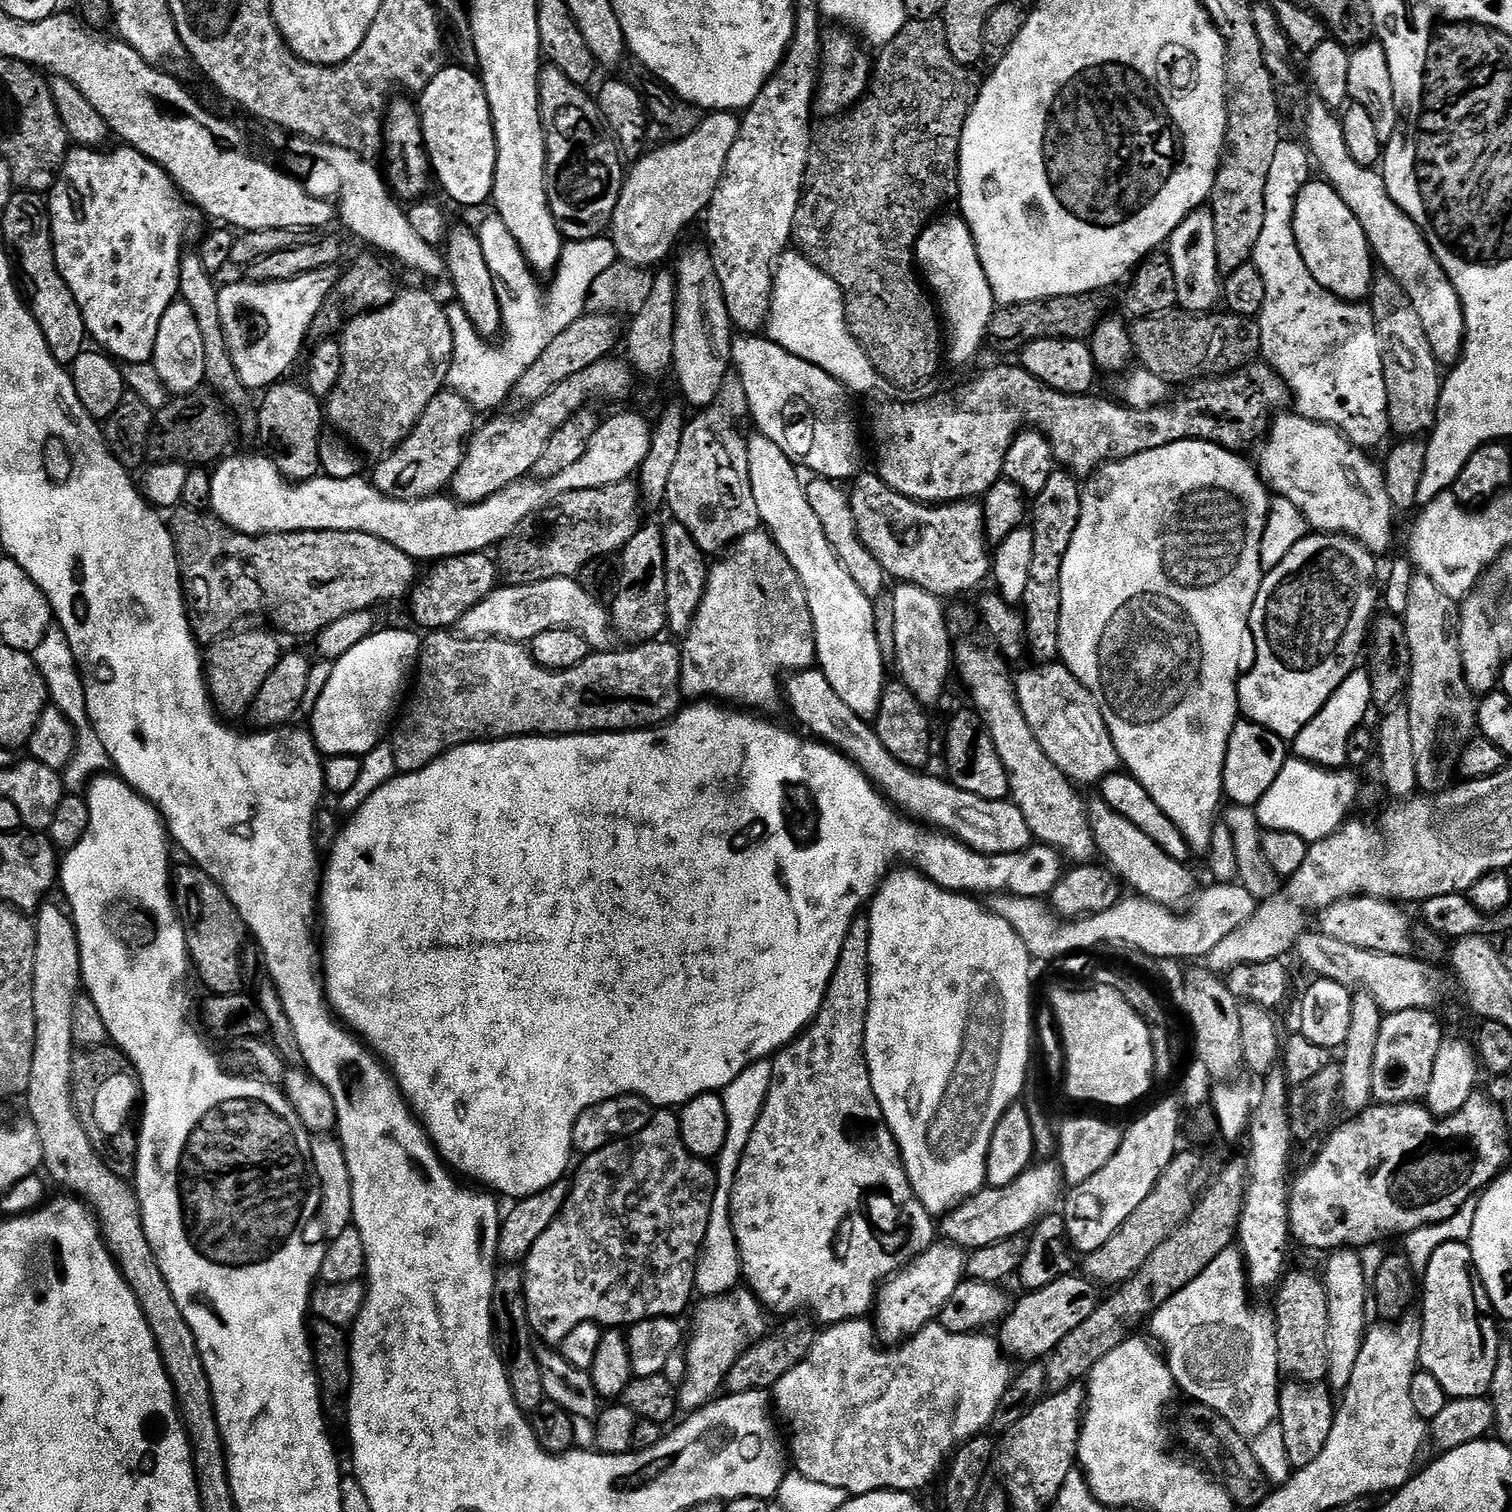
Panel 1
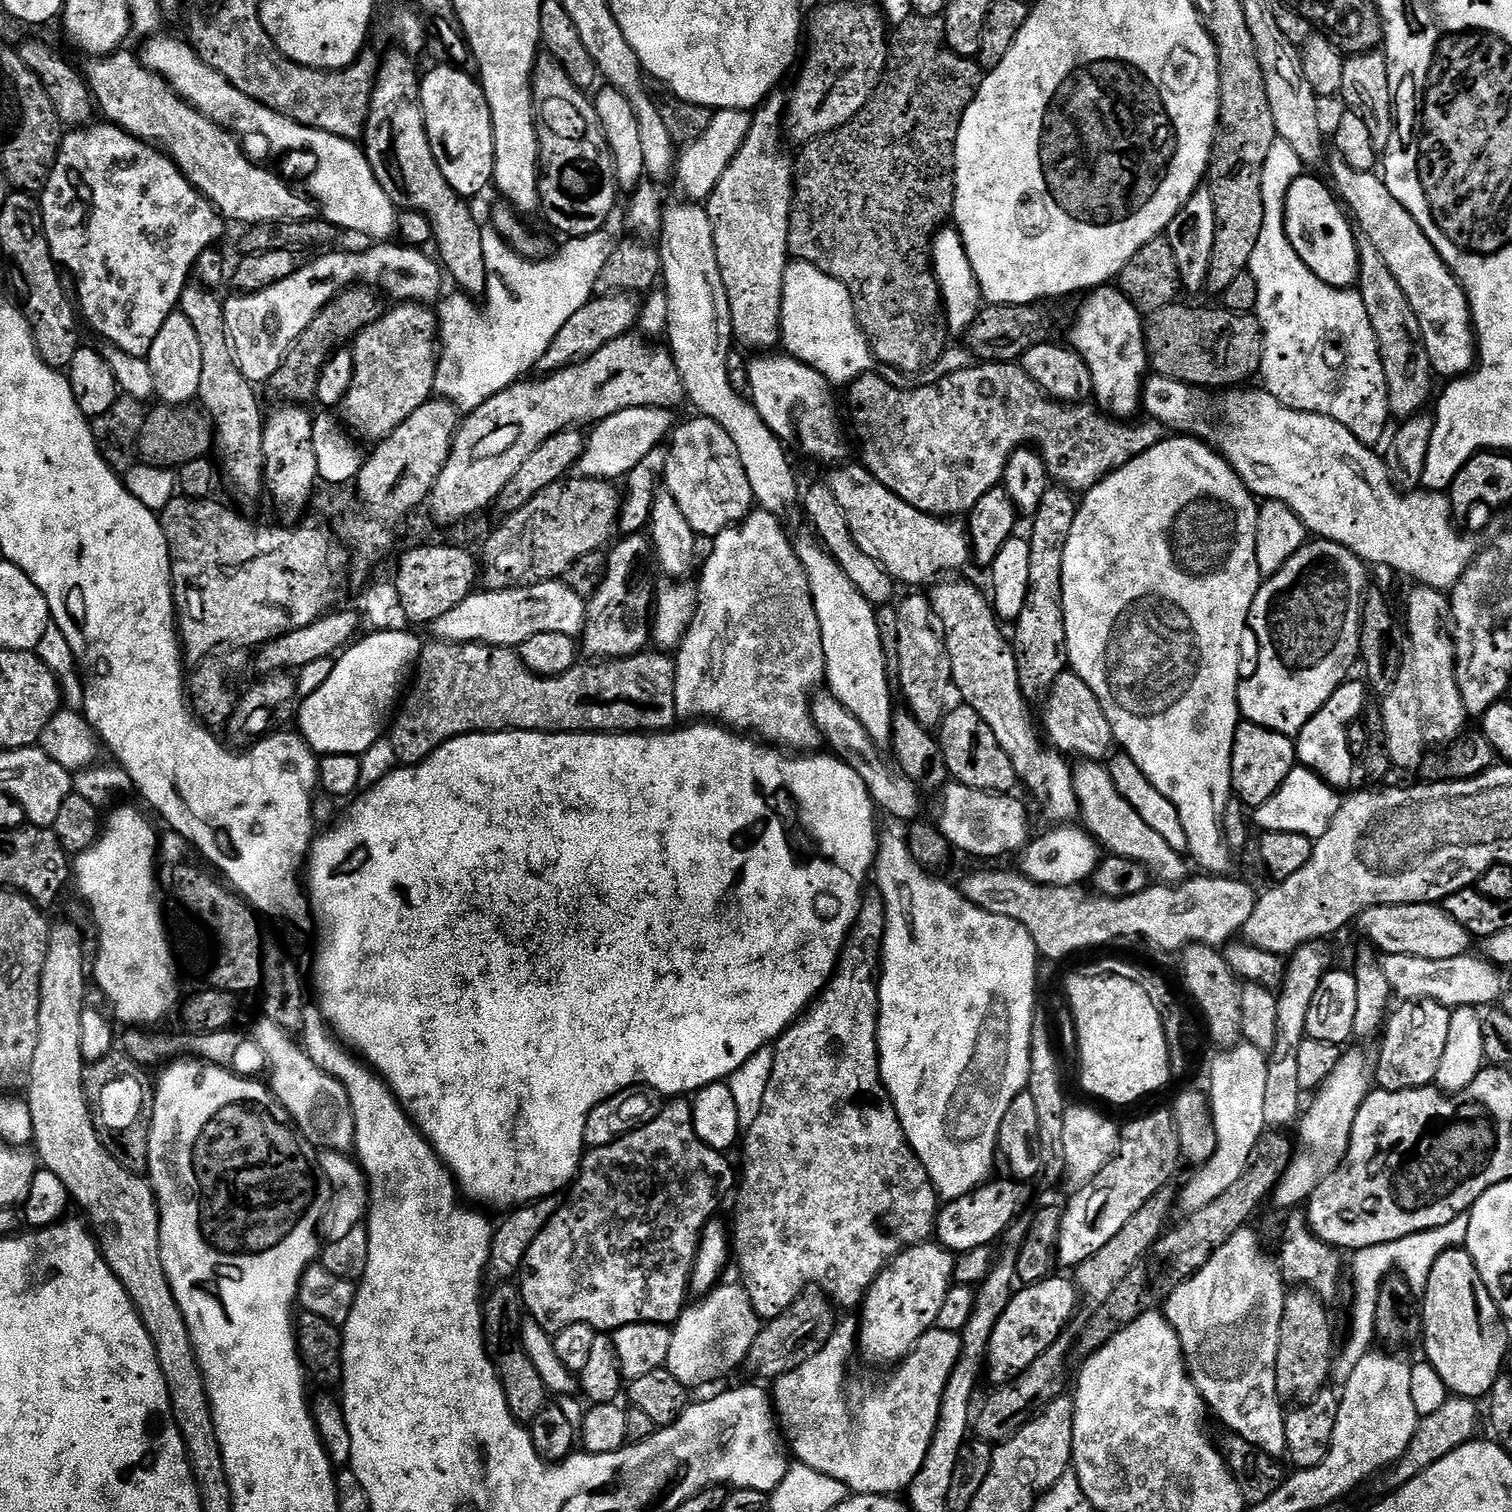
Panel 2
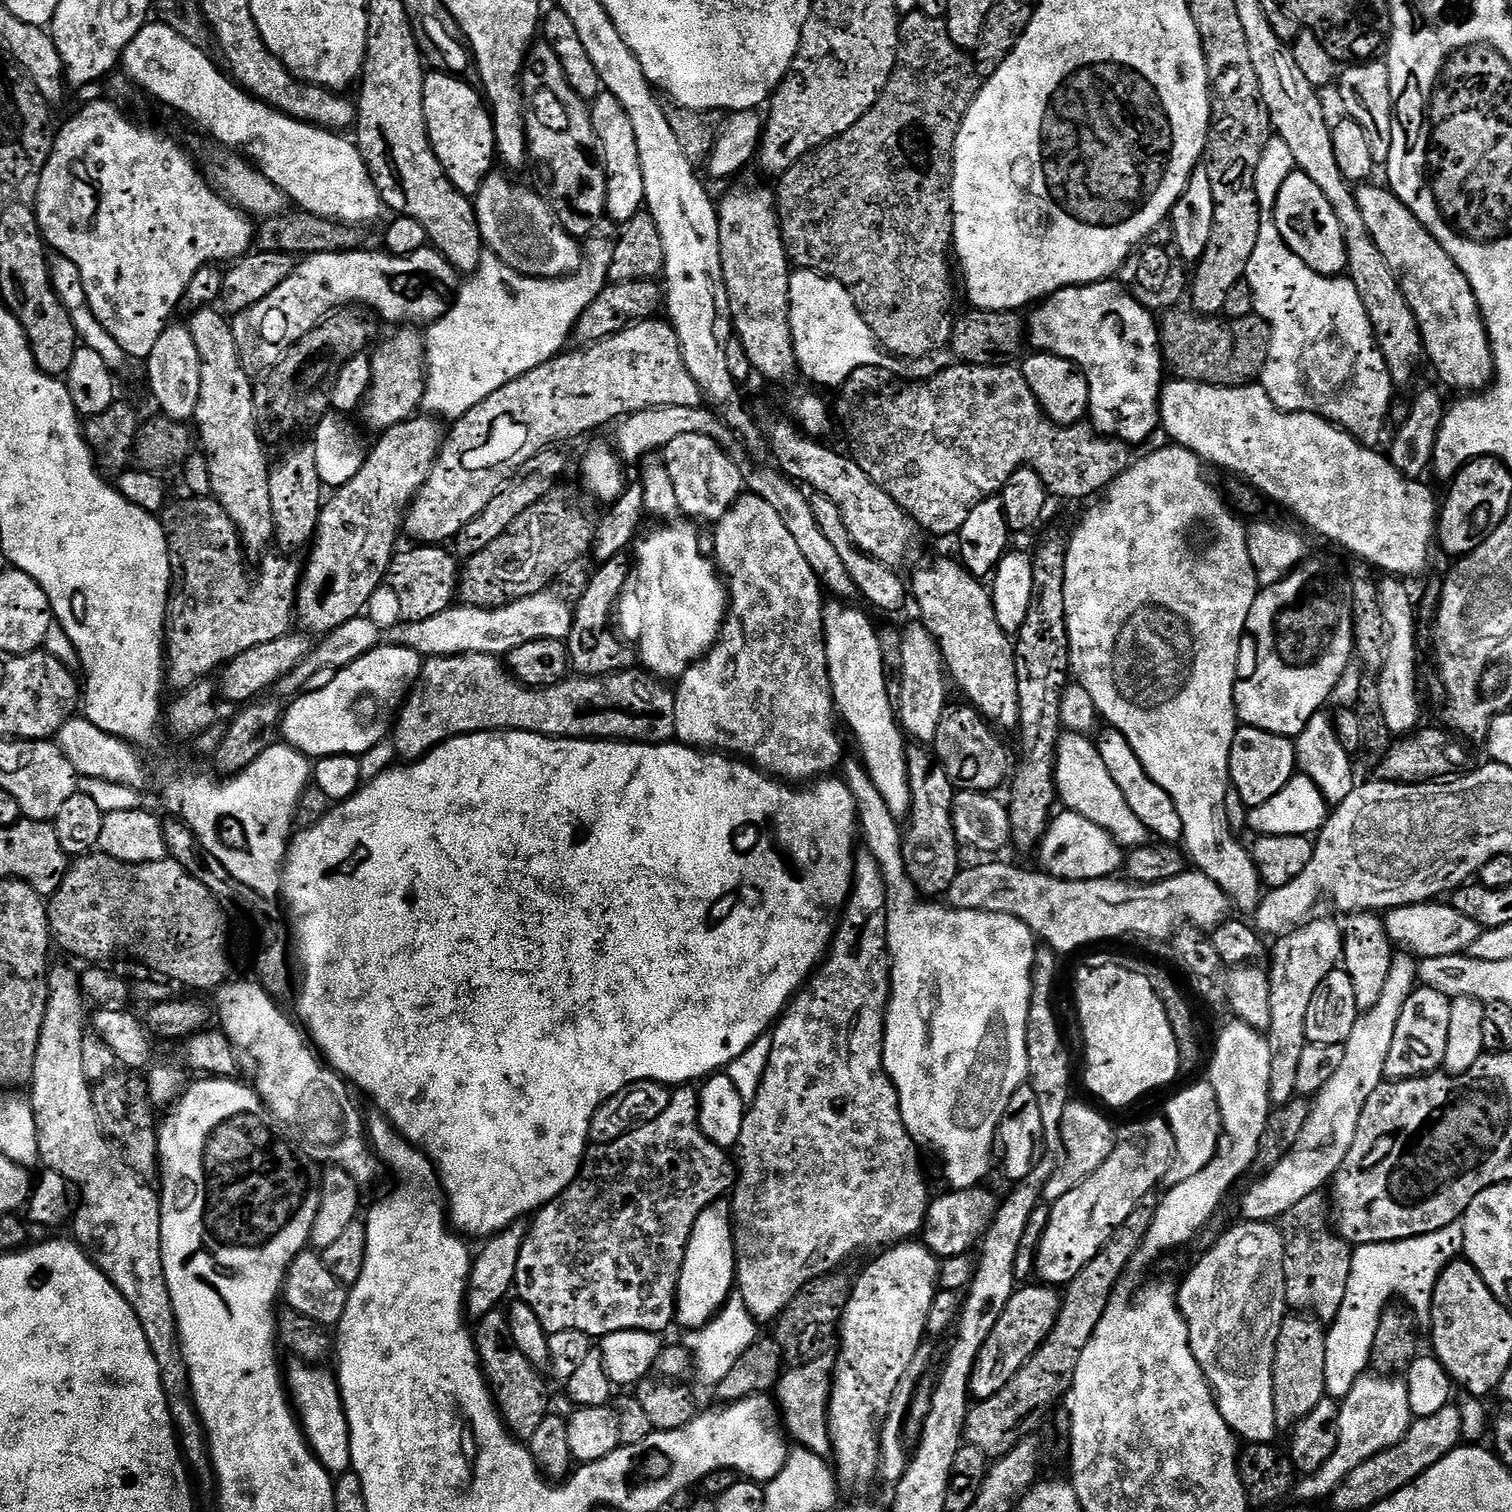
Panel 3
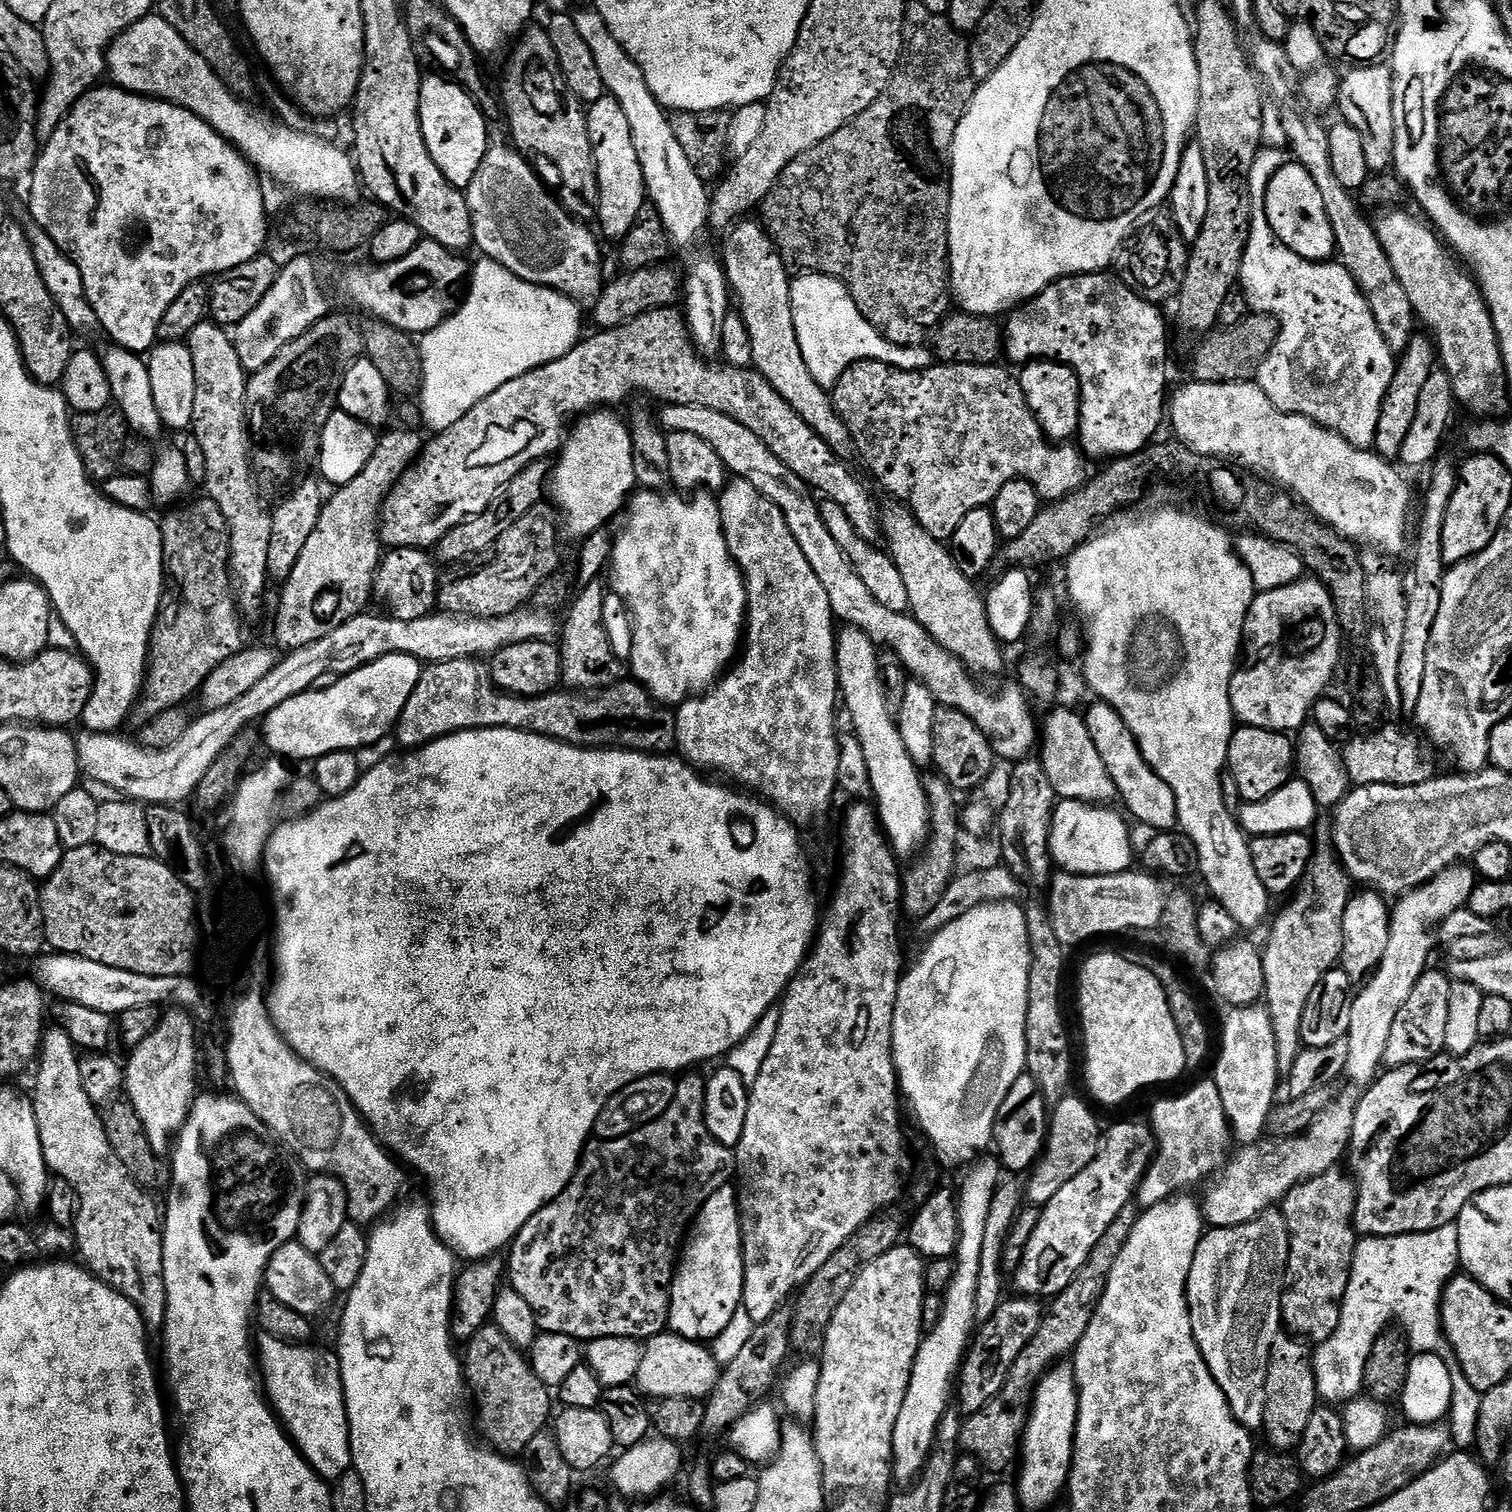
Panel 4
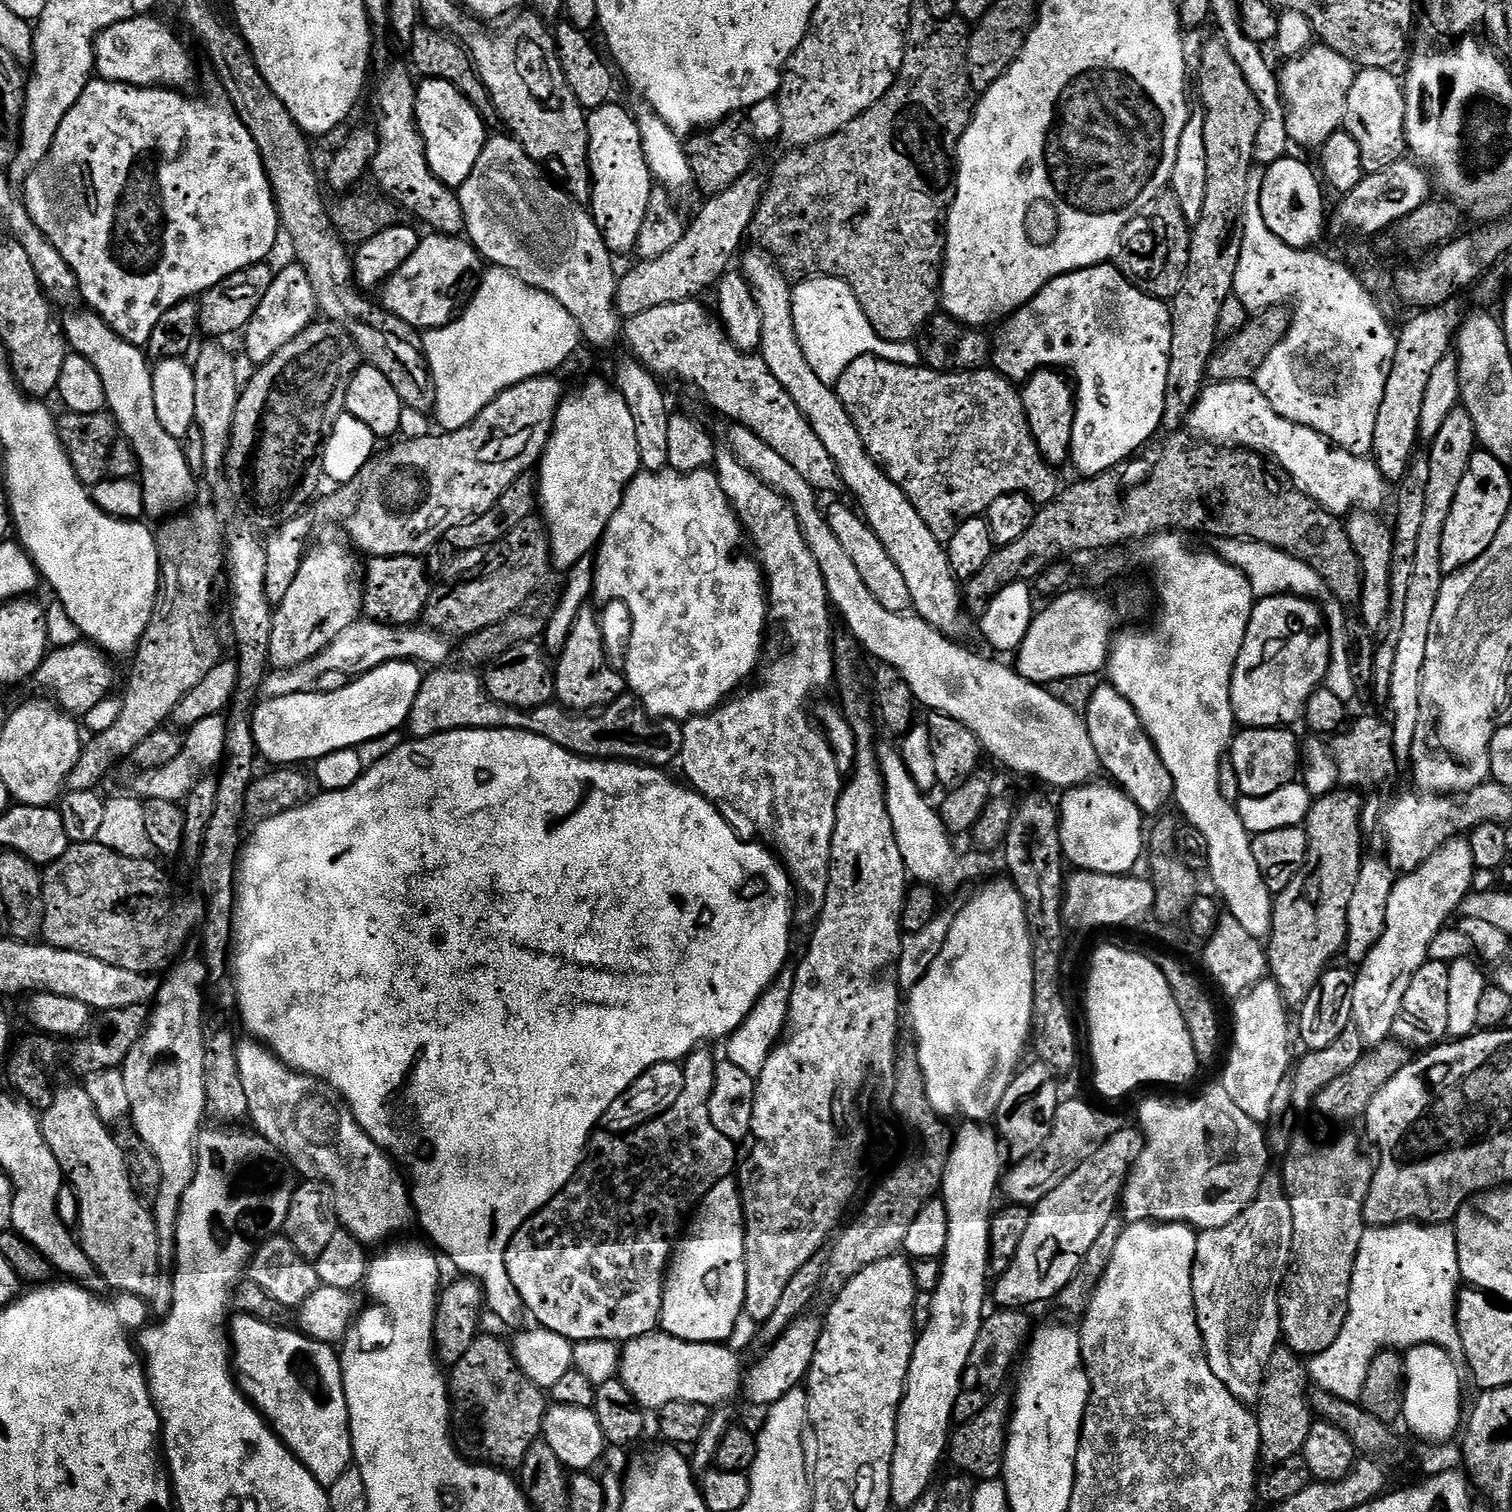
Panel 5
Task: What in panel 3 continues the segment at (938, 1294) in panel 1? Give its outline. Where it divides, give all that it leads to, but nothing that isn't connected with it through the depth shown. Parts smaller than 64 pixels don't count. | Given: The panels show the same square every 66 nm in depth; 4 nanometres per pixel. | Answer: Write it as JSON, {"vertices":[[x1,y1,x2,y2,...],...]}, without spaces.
{"vertices":[[905,1242,902,1244,893,1244,887,1250,881,1251,880,1256,857,1280,851,1285,848,1293,848,1301,844,1307,844,1313,840,1319,838,1329,838,1348,840,1344,840,1353,835,1353,834,1367,832,1370,832,1392,828,1396,828,1435,832,1438,832,1452,836,1456,834,1462,834,1475,838,1481,839,1487,844,1488,868,1488,872,1484,872,1479,877,1479,880,1470,880,1430,888,1418,889,1412,892,1411,893,1403,896,1399,897,1392,900,1391,900,1383,906,1379,910,1366,918,1354,918,1350,925,1343,927,1333,927,1318,929,1317,930,1308,934,1304,935,1296,940,1283,940,1260,937,1256,925,1248,920,1242]]}

